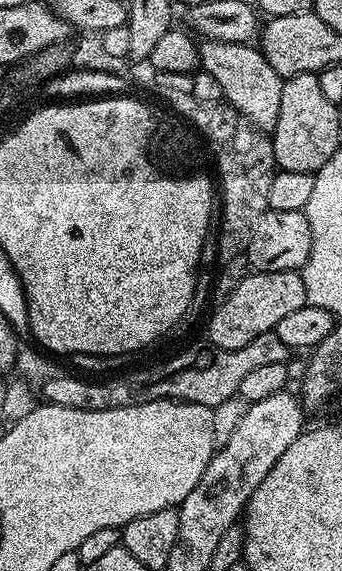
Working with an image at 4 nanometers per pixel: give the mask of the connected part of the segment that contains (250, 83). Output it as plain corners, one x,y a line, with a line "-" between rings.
208,39
199,43
199,61
202,70
213,73
215,80
220,83
226,102
236,107
259,131
274,132
277,113
281,113
284,78
277,73
277,69
273,69
273,65
269,65
258,46

